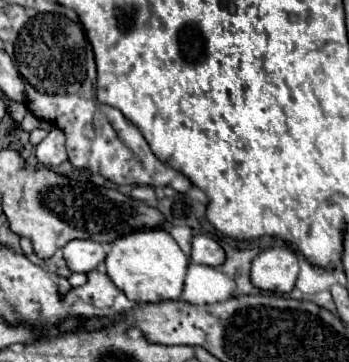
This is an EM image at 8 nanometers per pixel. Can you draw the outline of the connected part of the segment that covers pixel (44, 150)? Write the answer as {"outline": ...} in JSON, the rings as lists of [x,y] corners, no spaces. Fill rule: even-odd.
{"outline":[[[51,128],[49,136],[37,146],[37,160],[45,166],[59,166],[67,160],[65,152],[65,136],[59,128]]]}

